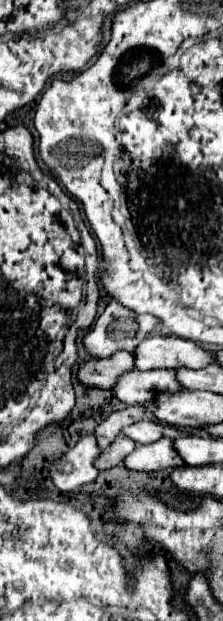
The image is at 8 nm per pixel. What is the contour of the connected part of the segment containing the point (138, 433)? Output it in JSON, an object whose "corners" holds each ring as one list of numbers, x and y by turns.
{"corners":[[137,421,133,425,127,425,121,429,121,435,129,437,131,441,135,441,137,445,145,445,145,443,153,443,161,437,171,437,175,439,175,435,187,435,185,431,177,429,177,427,169,427,167,423,157,423,157,421]]}

